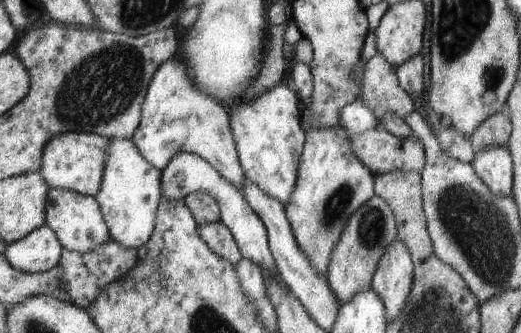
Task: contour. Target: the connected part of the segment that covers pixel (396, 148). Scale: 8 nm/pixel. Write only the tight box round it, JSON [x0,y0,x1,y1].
[347,127,425,174]

